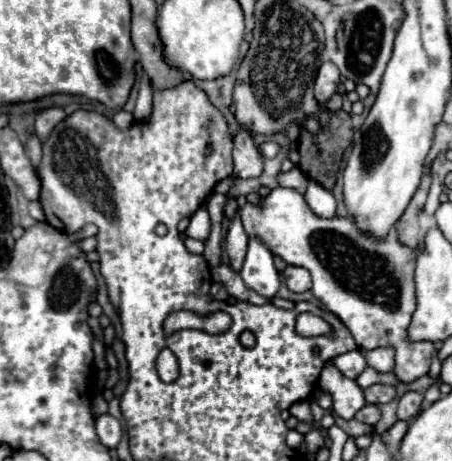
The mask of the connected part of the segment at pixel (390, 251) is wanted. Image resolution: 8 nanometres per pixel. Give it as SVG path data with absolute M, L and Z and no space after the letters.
M285 187L273 189L267 197L263 197L263 203L259 207L251 203L243 205L239 217L243 221L245 231L249 235L261 237L273 255L279 255L287 265L301 265L311 273L313 295L321 301L321 305L327 311L335 313L347 325L361 351L377 347L393 347L395 349L393 373L401 383L413 383L415 379L429 373L435 345L431 341L407 339L407 327L411 325L411 315L415 313L415 259L419 257L423 243L419 243L417 247L407 247L399 243L397 225L393 225L383 239L375 239L371 235L363 235L363 231L355 227L355 219L351 217L333 217L333 219L317 217L309 209L303 195Z

